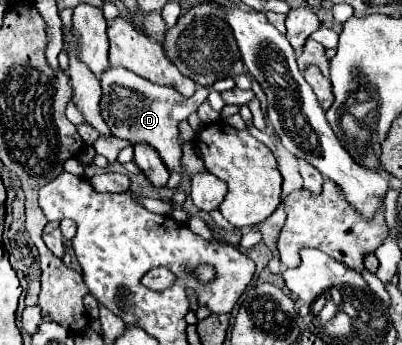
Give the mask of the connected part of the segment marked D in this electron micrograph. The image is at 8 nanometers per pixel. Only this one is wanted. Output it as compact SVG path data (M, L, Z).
M108 67L100 75L100 85L102 85L102 117L110 125L114 137L128 139L132 145L134 143L152 145L162 157L162 161L168 165L168 171L182 173L180 169L182 145L178 123L186 119L192 111L196 111L204 101L208 101L210 89L198 87L196 93L186 99L180 93L176 93L176 89L150 83L124 67Z

